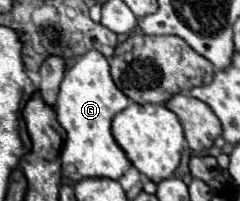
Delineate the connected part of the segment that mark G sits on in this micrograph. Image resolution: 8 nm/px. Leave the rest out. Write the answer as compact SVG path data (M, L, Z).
M90 50L76 60L76 64L64 74L60 94L56 102L56 118L66 130L66 140L60 154L62 175L74 182L84 178L122 178L132 162L112 136L112 118L124 110L132 100L118 90L110 76L108 60Z

